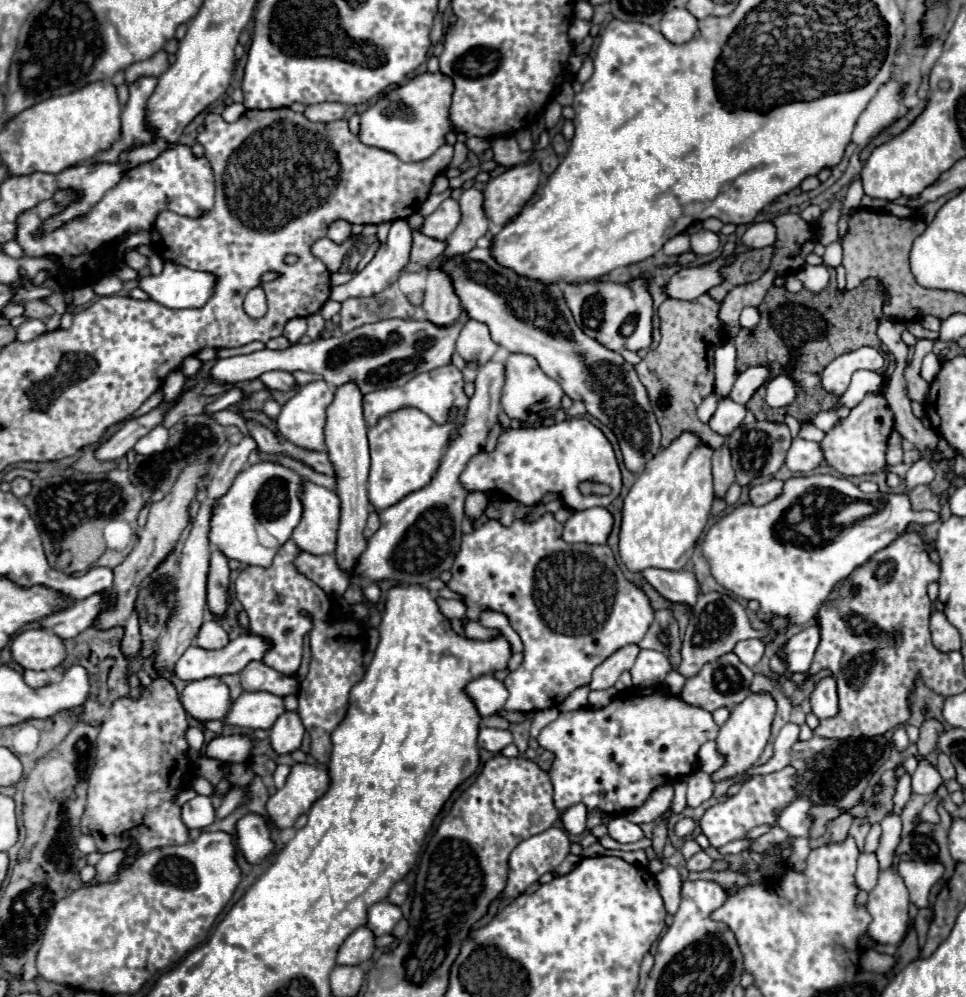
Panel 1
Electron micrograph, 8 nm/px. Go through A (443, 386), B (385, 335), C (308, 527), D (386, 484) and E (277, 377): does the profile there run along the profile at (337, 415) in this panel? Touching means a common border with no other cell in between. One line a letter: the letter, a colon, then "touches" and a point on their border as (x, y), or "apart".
A: touches (363, 412)
B: touches (351, 380)
C: touches (338, 520)
D: touches (369, 469)
E: apart

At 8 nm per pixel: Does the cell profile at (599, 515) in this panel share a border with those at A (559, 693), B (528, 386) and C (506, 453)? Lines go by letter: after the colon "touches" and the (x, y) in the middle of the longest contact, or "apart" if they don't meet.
A: touches (565, 540)
B: apart
C: touches (590, 507)

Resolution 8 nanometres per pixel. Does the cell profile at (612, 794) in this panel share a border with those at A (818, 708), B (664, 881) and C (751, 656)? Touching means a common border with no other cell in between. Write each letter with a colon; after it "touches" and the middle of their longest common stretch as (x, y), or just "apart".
A: apart
B: apart
C: apart

